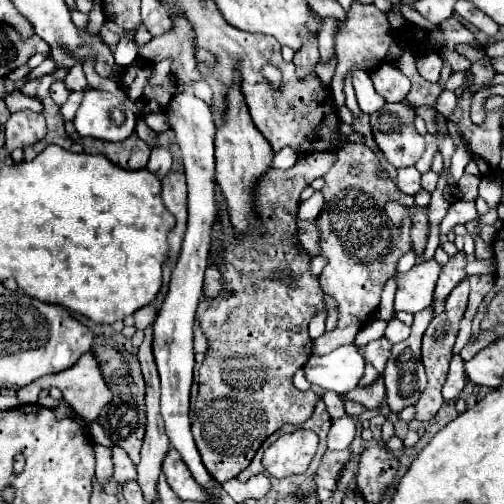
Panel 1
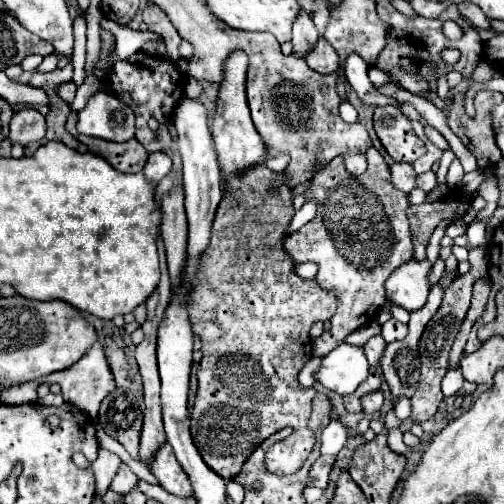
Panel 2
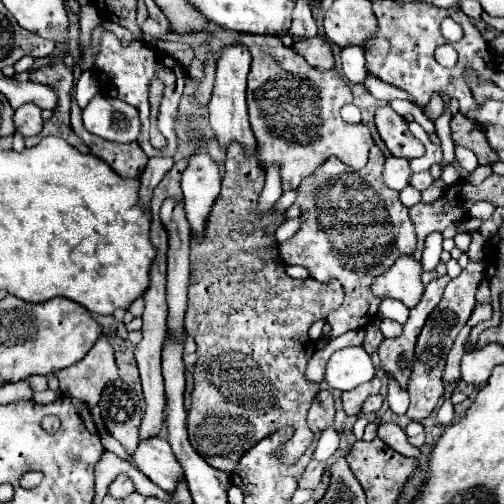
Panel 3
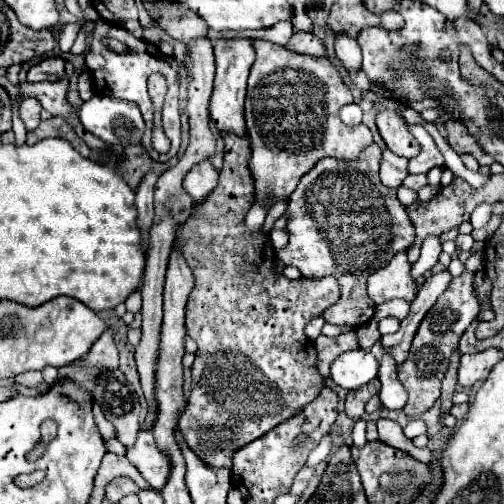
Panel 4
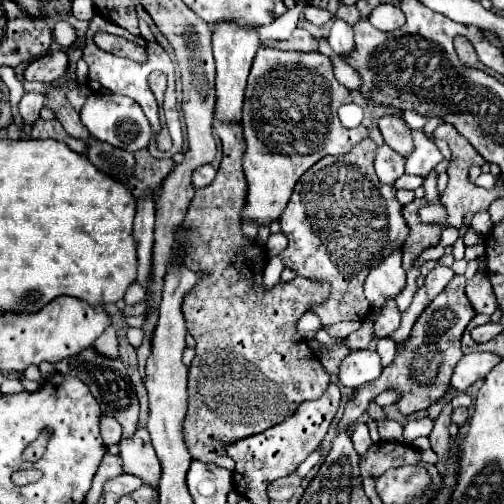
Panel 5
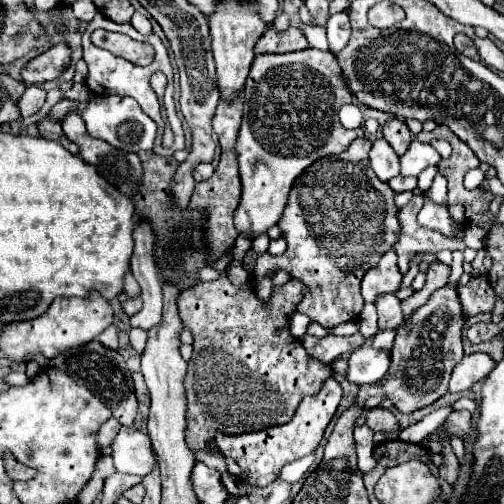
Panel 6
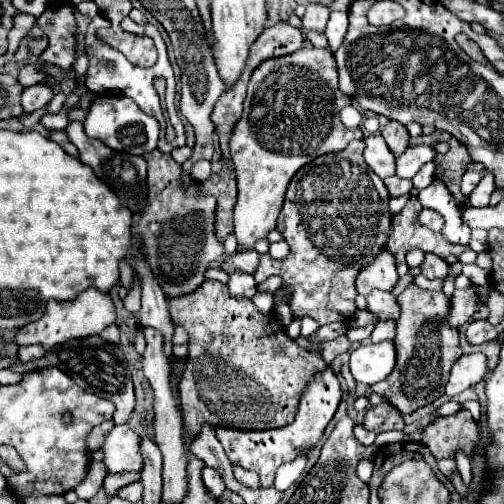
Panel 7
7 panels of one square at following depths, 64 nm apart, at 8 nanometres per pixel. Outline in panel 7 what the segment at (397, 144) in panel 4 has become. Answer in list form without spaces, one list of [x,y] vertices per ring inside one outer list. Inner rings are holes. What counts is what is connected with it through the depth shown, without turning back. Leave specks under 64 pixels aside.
[[[392,120],[382,128],[382,138],[386,140],[386,144],[388,144],[388,148],[392,150],[394,156],[400,156],[408,148],[408,142],[410,142],[406,126],[396,124]]]

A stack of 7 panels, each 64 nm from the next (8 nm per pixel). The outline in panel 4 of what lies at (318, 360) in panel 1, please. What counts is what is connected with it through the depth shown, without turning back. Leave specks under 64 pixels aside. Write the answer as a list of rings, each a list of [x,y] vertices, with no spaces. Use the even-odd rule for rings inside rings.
[[[350,350],[334,360],[330,376],[338,386],[356,390],[378,376],[378,360],[366,350]]]

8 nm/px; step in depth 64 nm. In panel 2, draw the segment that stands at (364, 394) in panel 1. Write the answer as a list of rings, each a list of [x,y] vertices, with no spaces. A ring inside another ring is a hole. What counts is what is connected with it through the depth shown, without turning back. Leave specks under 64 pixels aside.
[[[378,390],[378,392],[372,392],[372,394],[364,396],[364,398],[362,398],[362,408],[364,408],[364,412],[368,412],[368,414],[378,412],[378,410],[382,408],[382,392]]]

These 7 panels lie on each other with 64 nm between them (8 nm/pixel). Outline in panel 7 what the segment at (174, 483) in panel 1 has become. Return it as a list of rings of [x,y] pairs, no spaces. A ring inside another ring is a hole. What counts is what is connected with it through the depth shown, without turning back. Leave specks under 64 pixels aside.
[[[126,424],[114,426],[100,448],[104,452],[104,466],[108,472],[124,472],[124,470],[140,470],[140,436],[128,428]]]

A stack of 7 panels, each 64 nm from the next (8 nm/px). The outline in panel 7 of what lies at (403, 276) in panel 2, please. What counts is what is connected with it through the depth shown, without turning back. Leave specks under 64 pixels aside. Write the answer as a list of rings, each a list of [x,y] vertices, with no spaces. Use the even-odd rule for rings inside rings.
[[[382,250],[376,260],[368,266],[364,266],[358,276],[356,276],[356,290],[358,294],[362,296],[368,296],[368,292],[372,288],[378,288],[378,290],[390,290],[398,280],[398,274],[396,274],[396,262],[394,262],[394,256],[386,250]]]

